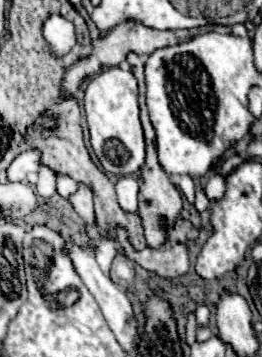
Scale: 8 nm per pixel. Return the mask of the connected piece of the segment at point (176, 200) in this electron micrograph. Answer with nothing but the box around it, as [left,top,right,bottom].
[126,53,182,247]

